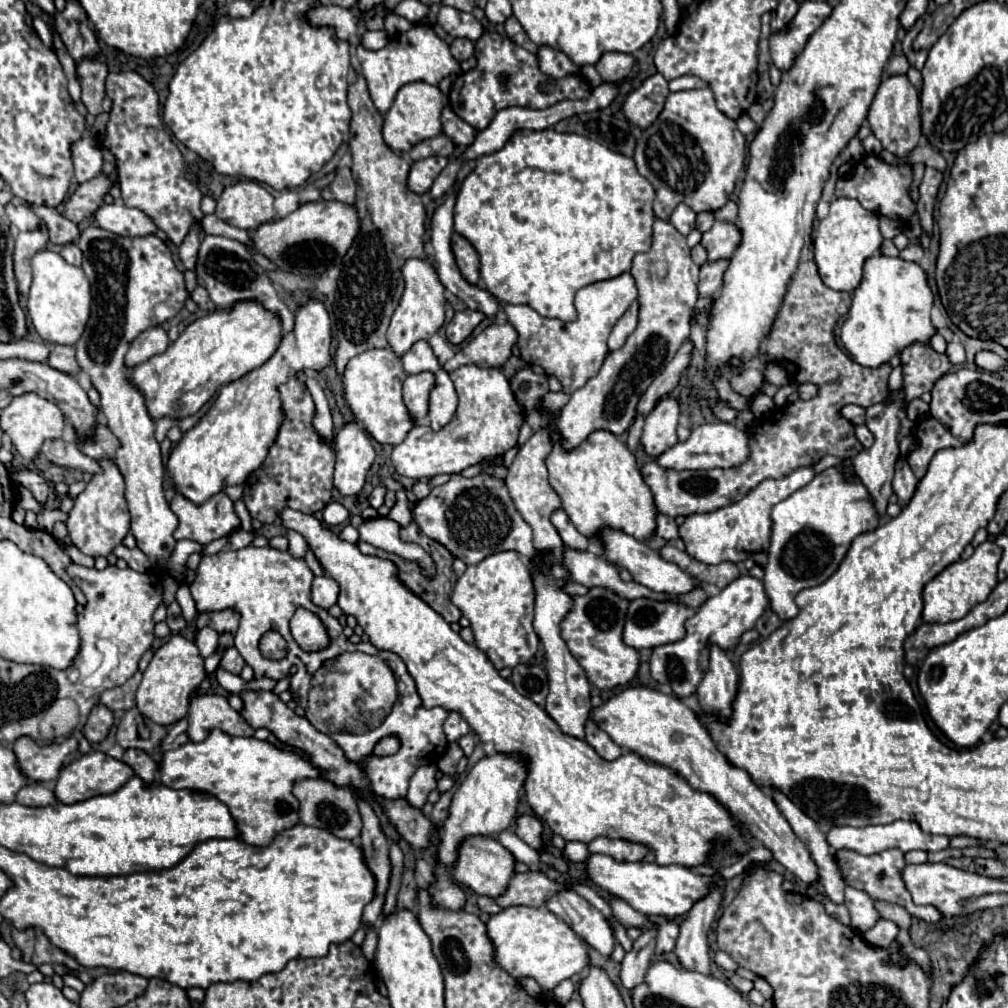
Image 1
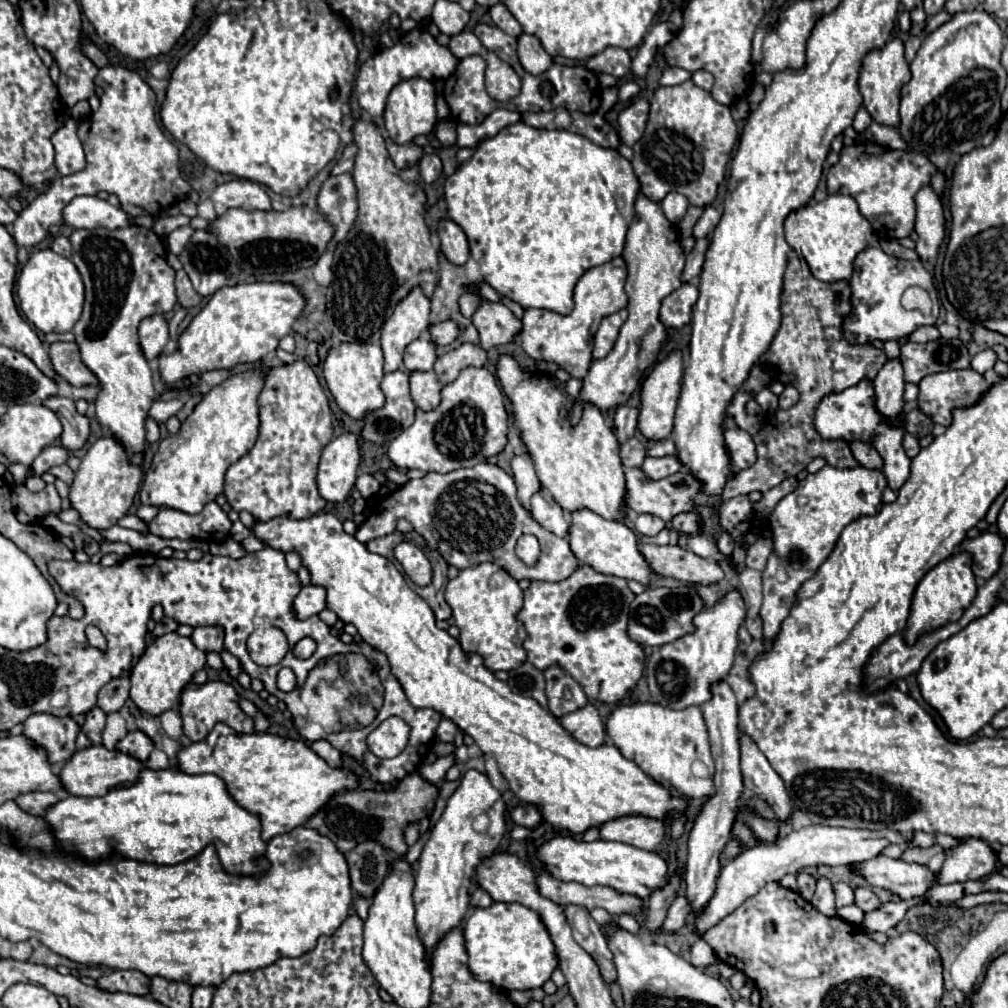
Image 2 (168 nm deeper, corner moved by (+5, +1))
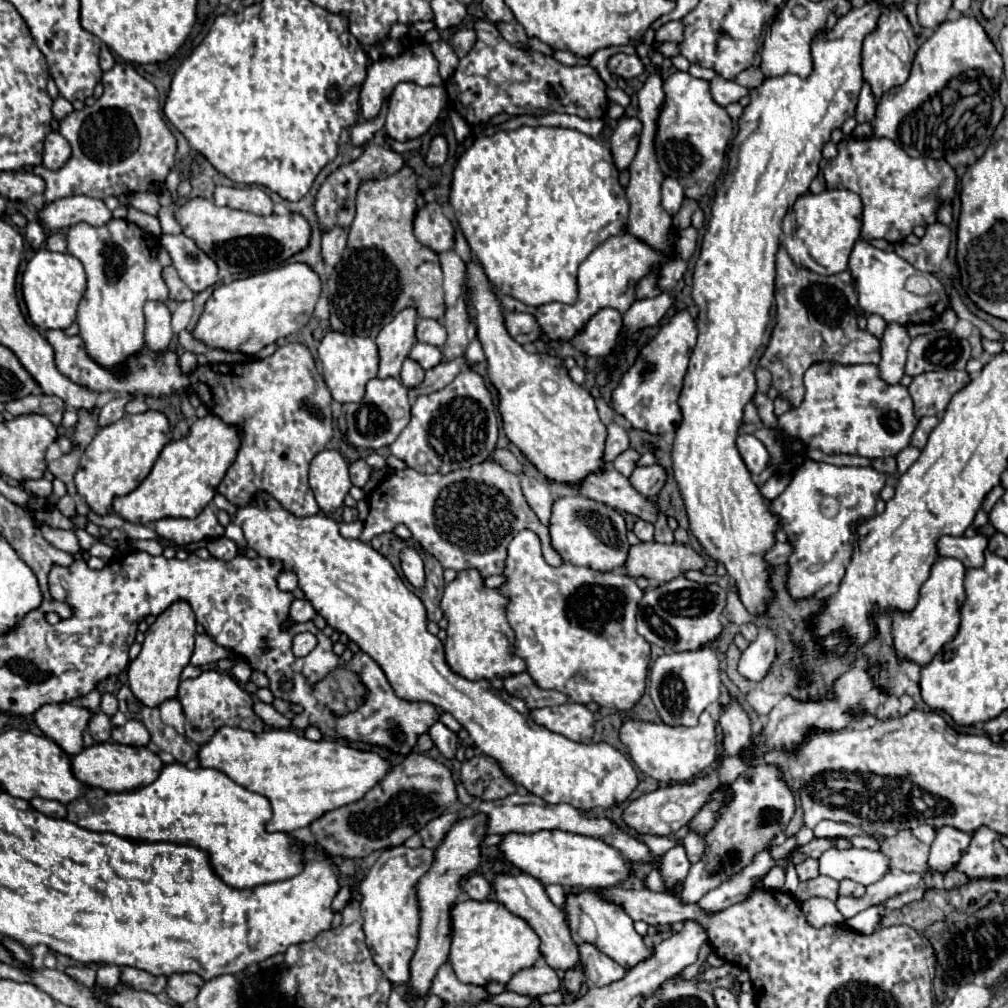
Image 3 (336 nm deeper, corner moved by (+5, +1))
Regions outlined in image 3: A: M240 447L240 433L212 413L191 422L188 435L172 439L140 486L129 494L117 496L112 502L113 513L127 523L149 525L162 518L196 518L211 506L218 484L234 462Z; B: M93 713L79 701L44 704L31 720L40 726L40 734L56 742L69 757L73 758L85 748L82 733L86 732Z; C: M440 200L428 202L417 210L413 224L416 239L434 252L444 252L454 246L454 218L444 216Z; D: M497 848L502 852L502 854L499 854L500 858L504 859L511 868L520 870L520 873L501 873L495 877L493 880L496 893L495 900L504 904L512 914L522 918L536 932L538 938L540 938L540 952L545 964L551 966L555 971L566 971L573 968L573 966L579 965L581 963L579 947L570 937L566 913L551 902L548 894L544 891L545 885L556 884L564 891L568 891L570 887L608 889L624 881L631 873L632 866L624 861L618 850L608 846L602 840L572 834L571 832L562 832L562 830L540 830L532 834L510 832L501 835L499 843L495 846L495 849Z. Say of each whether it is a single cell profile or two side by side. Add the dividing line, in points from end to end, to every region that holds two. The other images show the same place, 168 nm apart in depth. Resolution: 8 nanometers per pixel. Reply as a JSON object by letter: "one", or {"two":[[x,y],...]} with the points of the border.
{"A":"one","B":"one","C":"one","D":{"two":[[520,873],[527,873],[544,885]]}}

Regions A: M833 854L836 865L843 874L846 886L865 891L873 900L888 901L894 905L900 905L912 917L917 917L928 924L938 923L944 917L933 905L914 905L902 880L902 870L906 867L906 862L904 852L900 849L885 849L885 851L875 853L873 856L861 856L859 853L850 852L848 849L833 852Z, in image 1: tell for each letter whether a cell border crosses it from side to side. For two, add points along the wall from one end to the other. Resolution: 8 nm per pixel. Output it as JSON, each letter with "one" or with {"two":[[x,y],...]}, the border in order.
{"A":"one"}

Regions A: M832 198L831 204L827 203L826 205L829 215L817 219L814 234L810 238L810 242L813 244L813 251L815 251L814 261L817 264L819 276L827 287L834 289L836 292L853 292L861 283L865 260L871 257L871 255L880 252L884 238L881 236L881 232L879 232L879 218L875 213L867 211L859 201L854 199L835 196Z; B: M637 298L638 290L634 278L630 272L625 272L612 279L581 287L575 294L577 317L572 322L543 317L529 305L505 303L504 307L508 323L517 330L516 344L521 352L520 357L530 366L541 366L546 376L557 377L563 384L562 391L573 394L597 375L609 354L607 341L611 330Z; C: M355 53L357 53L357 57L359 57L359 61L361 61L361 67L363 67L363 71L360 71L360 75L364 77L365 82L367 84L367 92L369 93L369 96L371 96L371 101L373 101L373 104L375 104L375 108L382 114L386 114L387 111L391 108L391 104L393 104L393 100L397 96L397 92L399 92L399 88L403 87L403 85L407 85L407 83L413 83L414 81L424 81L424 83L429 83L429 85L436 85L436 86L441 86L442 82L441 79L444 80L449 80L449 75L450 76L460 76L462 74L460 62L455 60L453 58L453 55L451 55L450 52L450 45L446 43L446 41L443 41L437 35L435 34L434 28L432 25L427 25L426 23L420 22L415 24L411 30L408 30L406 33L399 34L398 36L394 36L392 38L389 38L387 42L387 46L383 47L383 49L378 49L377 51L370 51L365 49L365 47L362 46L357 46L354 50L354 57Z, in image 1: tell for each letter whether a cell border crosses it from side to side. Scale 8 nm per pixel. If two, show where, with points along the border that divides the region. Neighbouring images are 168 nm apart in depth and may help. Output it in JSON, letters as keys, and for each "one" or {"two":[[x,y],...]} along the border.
{"A":"one","B":"one","C":"one"}

